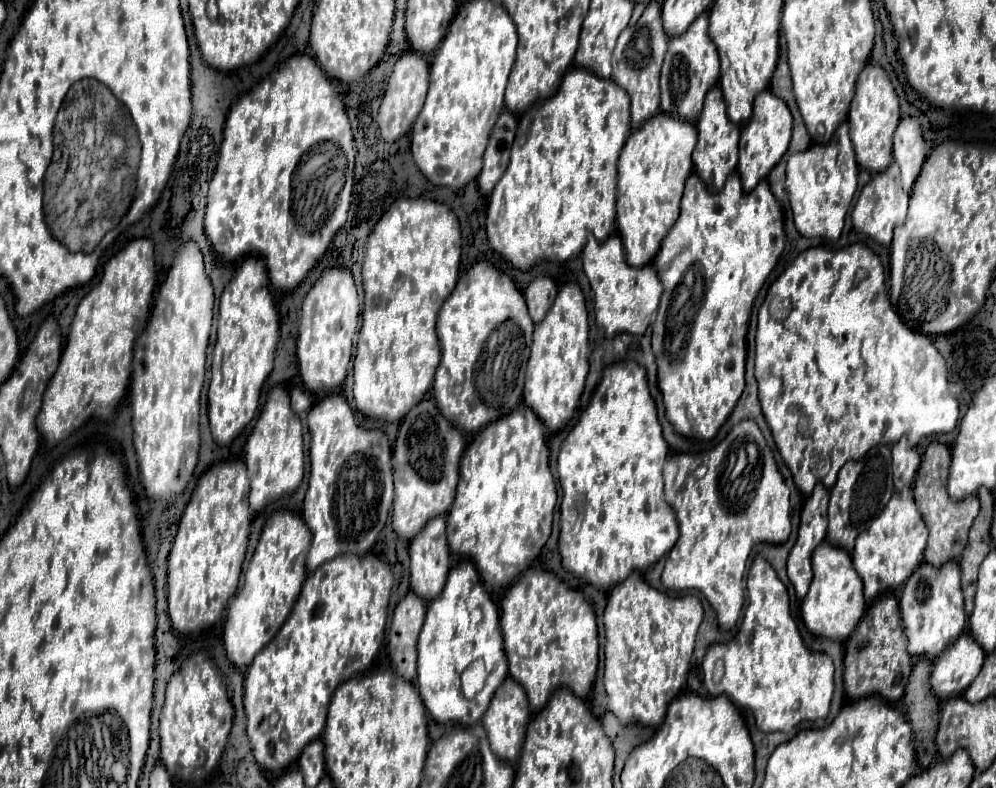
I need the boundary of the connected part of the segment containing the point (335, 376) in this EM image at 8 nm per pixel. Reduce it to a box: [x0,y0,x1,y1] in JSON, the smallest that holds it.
[296,268,360,394]

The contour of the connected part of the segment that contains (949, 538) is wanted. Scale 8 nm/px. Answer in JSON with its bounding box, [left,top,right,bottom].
[912,442,980,568]

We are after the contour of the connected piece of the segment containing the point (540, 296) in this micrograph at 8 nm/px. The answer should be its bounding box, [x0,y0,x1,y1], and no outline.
[524,276,558,324]

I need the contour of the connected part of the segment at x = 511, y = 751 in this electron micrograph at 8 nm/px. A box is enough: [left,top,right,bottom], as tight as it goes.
[482,676,530,764]

